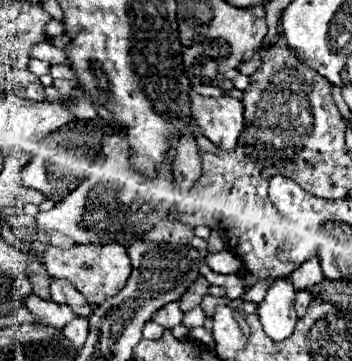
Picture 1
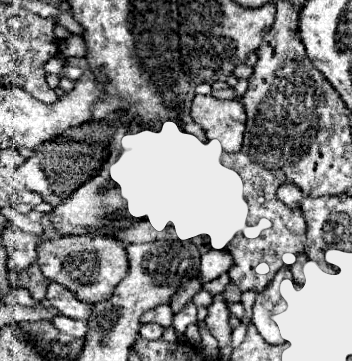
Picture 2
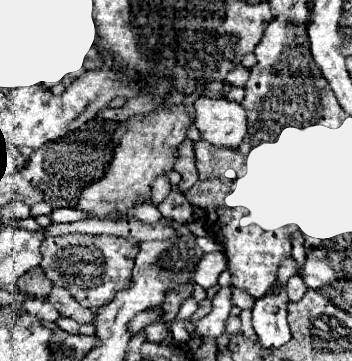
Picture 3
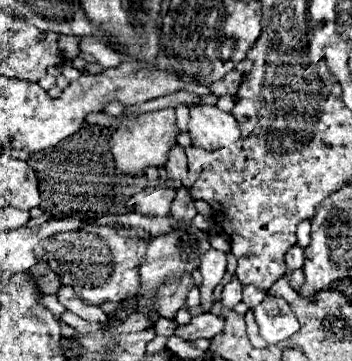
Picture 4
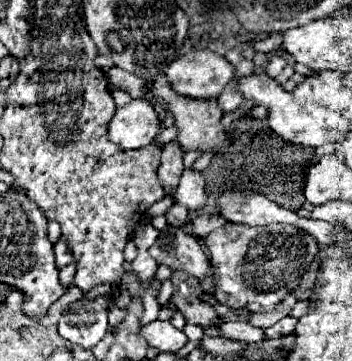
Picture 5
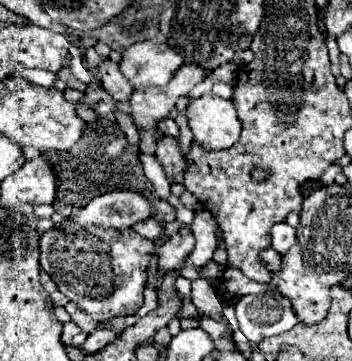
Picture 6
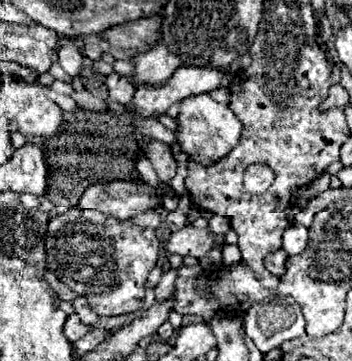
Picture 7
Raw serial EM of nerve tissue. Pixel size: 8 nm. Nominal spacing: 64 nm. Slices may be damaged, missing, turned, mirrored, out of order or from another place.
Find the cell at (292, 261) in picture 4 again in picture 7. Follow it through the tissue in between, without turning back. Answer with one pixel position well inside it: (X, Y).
(296, 238)

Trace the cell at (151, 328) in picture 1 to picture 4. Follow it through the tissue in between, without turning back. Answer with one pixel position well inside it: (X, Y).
(165, 327)

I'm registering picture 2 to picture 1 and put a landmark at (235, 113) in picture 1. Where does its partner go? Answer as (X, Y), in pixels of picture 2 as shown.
(240, 115)

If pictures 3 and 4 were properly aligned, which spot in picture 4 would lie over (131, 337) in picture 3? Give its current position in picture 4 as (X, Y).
(137, 332)

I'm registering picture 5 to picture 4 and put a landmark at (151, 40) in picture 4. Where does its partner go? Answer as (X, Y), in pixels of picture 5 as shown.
(194, 35)

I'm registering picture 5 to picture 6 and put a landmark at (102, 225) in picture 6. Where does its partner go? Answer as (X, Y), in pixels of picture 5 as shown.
(254, 219)

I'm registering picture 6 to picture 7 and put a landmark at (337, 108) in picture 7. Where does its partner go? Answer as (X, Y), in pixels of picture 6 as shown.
(340, 102)

